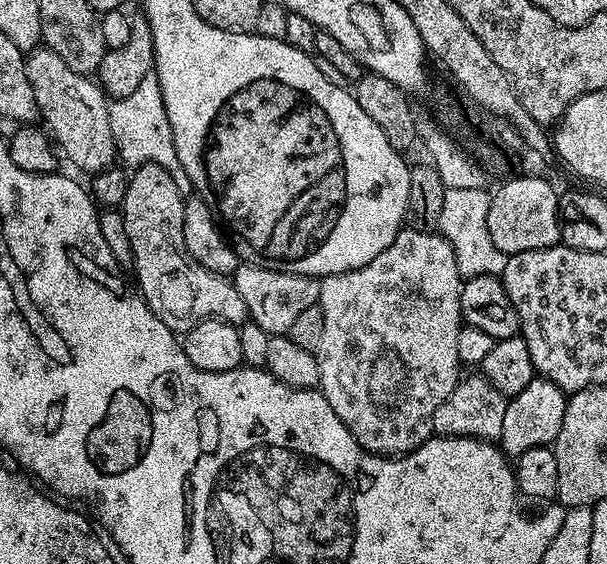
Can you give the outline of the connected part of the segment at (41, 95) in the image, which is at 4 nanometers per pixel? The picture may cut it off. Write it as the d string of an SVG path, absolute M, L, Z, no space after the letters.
M38 47L28 54L25 62L27 79L31 79L31 91L35 91L35 103L44 128L51 134L58 150L73 160L77 169L82 169L88 175L96 175L110 168L117 157L117 148L111 135L111 119L109 118L109 101L106 92L92 76L76 73L55 55L55 51Z

